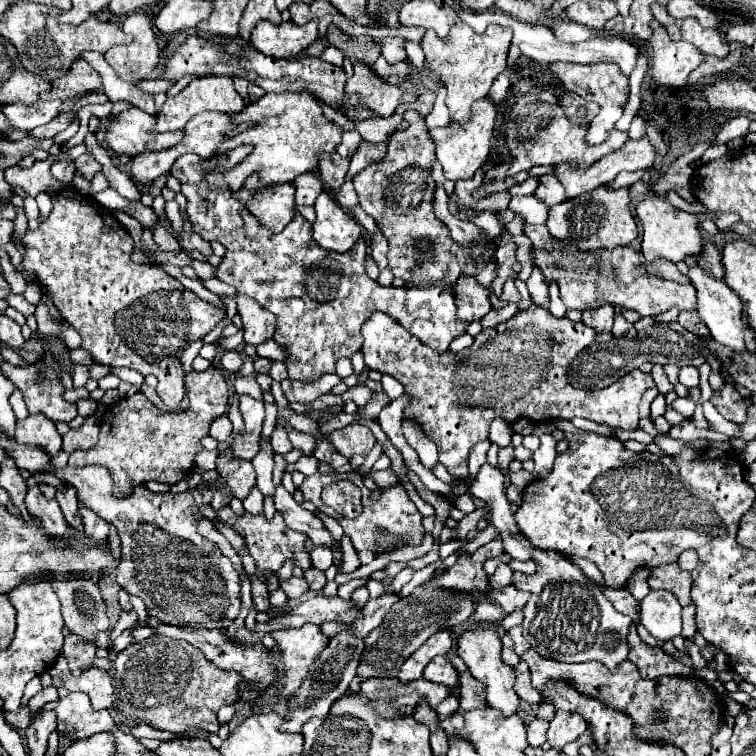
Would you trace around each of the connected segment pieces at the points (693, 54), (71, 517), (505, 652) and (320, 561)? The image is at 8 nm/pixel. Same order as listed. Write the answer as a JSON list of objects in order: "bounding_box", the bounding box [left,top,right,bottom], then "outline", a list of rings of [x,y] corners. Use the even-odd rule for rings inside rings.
[{"bounding_box":[648,20,704,86],"outline":[[[652,20],[650,26],[654,30],[648,40],[652,50],[652,78],[662,86],[684,86],[690,72],[704,62],[704,54],[686,40],[672,42],[660,22]]]},{"bounding_box":[56,484,82,528],"outline":[[[64,484],[62,488],[56,490],[56,500],[64,512],[66,522],[72,528],[82,528],[82,518],[78,514],[78,498],[76,498],[76,490],[72,490],[70,484]]]},{"bounding_box":[502,634,520,666],"outline":[[[508,634],[502,636],[502,660],[510,666],[516,666],[520,662],[520,656],[514,652],[514,642]]]},{"bounding_box":[310,546,334,570],"outline":[[[314,546],[310,556],[312,556],[314,568],[318,568],[318,570],[328,570],[332,564],[332,558],[334,558],[332,550],[328,546]]]}]

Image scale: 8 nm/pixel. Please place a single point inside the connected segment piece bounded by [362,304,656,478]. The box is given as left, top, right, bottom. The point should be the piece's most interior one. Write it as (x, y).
(519, 369)

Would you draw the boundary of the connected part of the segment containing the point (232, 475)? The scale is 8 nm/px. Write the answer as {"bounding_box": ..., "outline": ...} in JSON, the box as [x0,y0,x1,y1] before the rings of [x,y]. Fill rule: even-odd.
{"bounding_box":[212,448,256,508],"outline":[[[228,448],[220,454],[216,470],[220,476],[226,480],[226,488],[214,494],[212,508],[220,508],[232,500],[232,496],[244,500],[250,490],[256,486],[256,470],[250,460],[244,458],[234,458],[234,452]]]}

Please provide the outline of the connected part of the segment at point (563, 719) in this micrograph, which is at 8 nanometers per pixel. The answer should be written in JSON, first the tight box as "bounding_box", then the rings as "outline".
{"bounding_box":[548,712,586,748],"outline":[[[556,712],[548,728],[548,742],[552,748],[562,748],[564,744],[580,738],[586,726],[586,720],[578,712]]]}

